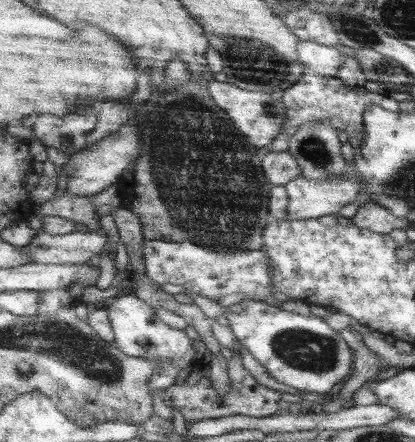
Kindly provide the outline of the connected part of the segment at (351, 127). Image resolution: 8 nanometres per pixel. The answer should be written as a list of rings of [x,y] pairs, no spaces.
[[[307,68],[303,78],[291,86],[285,94],[283,100],[289,106],[289,114],[291,114],[291,122],[287,124],[287,132],[283,138],[279,138],[277,142],[273,142],[273,152],[289,152],[289,142],[293,138],[293,134],[297,134],[297,130],[307,124],[307,122],[323,122],[323,124],[331,124],[333,128],[337,128],[339,132],[347,132],[347,136],[357,136],[357,134],[365,134],[365,114],[371,106],[383,106],[385,110],[393,110],[399,112],[399,102],[383,96],[383,94],[375,94],[369,92],[365,88],[355,88],[349,86],[347,82],[343,82],[341,78],[333,78],[333,76],[323,76],[317,70]]]

